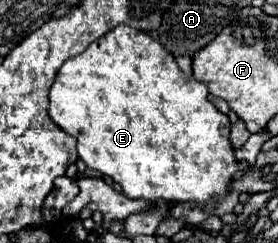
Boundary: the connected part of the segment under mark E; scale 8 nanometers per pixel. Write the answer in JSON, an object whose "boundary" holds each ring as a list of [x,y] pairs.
{"boundary":[[[119,24],[113,30],[109,30],[105,36],[101,36],[99,40],[95,40],[85,52],[81,52],[79,56],[67,60],[57,76],[55,82],[49,90],[49,118],[63,128],[67,134],[71,134],[77,140],[77,150],[79,150],[79,158],[87,164],[87,168],[97,170],[109,178],[113,178],[113,182],[117,182],[121,186],[121,190],[129,196],[129,198],[145,198],[147,202],[157,202],[159,198],[163,200],[171,200],[171,202],[189,202],[189,200],[197,200],[197,202],[207,202],[211,198],[223,198],[229,192],[229,184],[233,174],[239,170],[237,168],[237,160],[233,156],[233,146],[229,142],[229,118],[225,114],[221,114],[209,100],[207,100],[207,86],[203,86],[201,82],[197,82],[193,76],[187,76],[181,72],[181,68],[177,66],[175,58],[157,42],[153,40],[147,32],[135,30],[127,24]]]}

